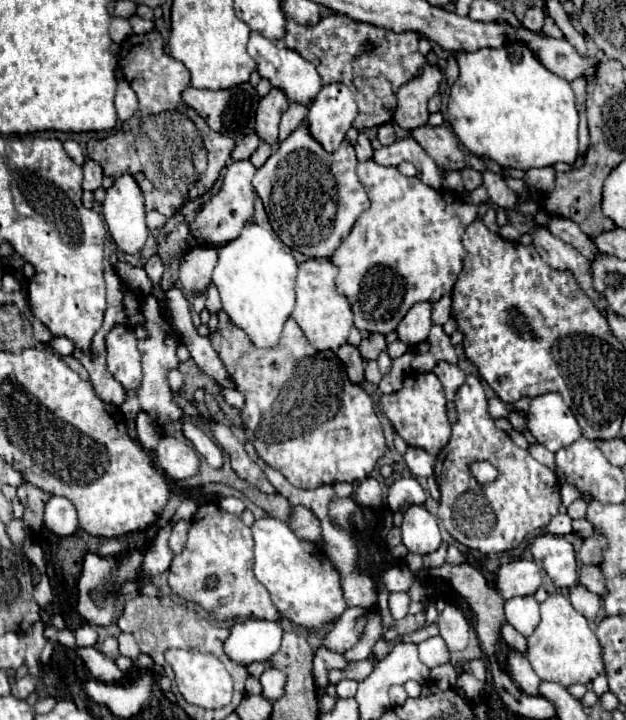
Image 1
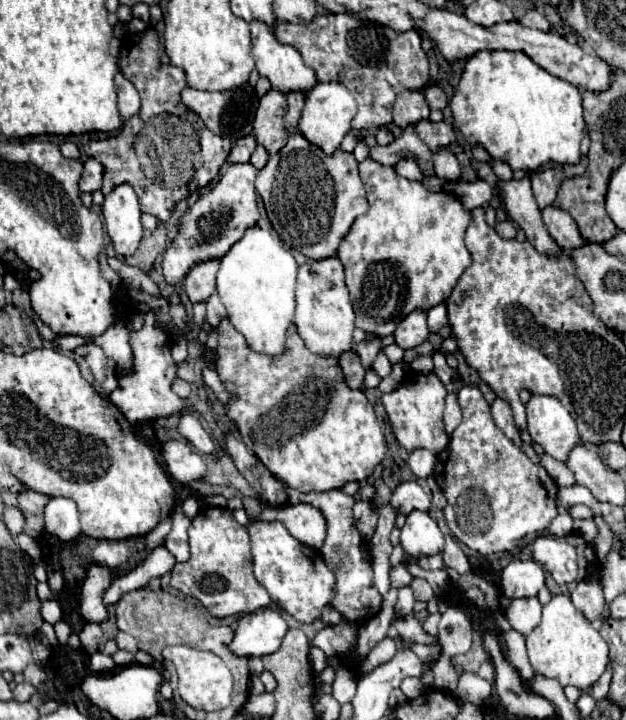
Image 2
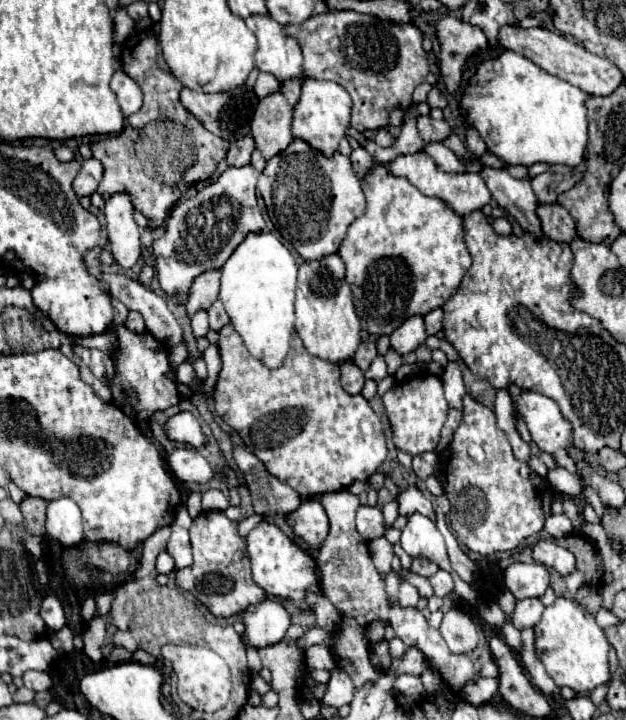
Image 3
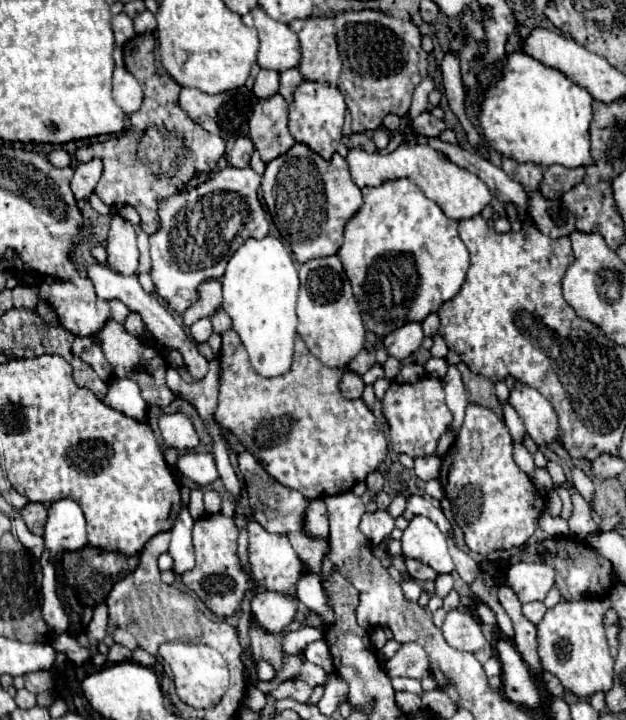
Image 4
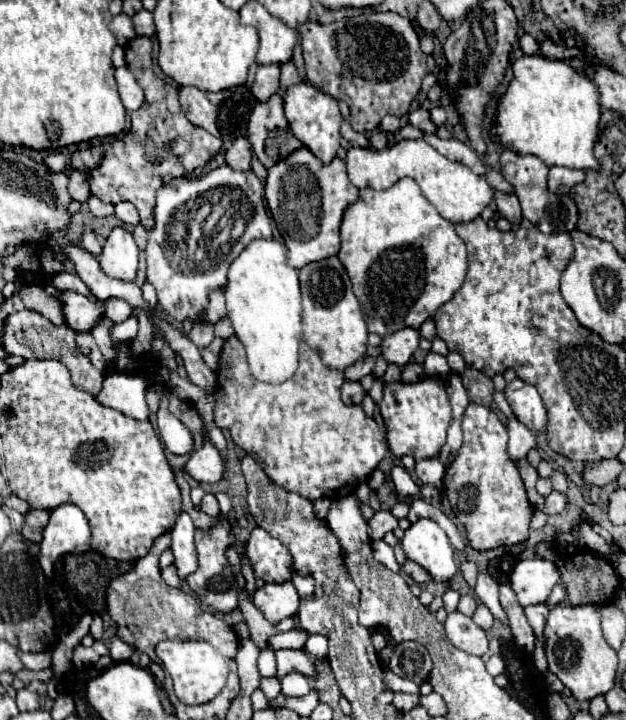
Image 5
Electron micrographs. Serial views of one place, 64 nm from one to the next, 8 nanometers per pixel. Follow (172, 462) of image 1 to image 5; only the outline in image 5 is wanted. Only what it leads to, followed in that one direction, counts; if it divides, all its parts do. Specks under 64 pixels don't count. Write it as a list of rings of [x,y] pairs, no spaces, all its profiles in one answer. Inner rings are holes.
[[[206,440],[202,450],[190,454],[188,462],[184,464],[184,472],[188,472],[200,484],[214,484],[224,476],[224,462],[212,442]]]

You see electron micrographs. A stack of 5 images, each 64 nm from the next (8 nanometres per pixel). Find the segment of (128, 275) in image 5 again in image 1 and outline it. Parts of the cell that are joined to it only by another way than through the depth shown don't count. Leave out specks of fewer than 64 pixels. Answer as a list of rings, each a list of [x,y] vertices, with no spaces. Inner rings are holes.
[[[122,174],[112,188],[108,188],[104,200],[104,220],[120,252],[136,254],[144,248],[148,238],[146,208],[142,190],[132,174]]]

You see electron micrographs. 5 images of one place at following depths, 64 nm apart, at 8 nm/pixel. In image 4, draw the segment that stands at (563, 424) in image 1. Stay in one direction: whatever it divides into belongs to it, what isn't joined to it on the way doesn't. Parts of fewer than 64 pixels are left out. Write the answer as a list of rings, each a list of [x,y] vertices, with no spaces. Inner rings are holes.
[[[516,382],[516,388],[510,392],[510,404],[522,418],[526,432],[538,446],[548,446],[560,440],[556,410],[536,388]],[[572,466],[572,468],[570,468],[570,476],[572,476],[572,482],[574,482],[576,490],[584,496],[584,500],[586,500],[588,504],[592,504],[592,502],[594,502],[594,496],[596,496],[592,476],[590,476],[586,470],[582,470],[580,466]]]

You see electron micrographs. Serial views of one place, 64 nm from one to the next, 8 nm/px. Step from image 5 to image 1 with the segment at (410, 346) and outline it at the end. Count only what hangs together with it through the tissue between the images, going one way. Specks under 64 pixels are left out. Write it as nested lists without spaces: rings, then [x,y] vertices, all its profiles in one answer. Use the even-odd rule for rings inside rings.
[[[432,302],[414,304],[398,326],[398,338],[406,344],[418,344],[428,338],[432,328]]]

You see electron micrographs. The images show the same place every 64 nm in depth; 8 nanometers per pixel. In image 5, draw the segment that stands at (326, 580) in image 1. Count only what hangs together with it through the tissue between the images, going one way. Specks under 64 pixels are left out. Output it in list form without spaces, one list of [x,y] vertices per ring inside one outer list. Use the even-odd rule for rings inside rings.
[[[256,526],[248,538],[248,558],[258,580],[262,578],[264,582],[276,584],[292,580],[294,562],[290,550],[260,526]]]

